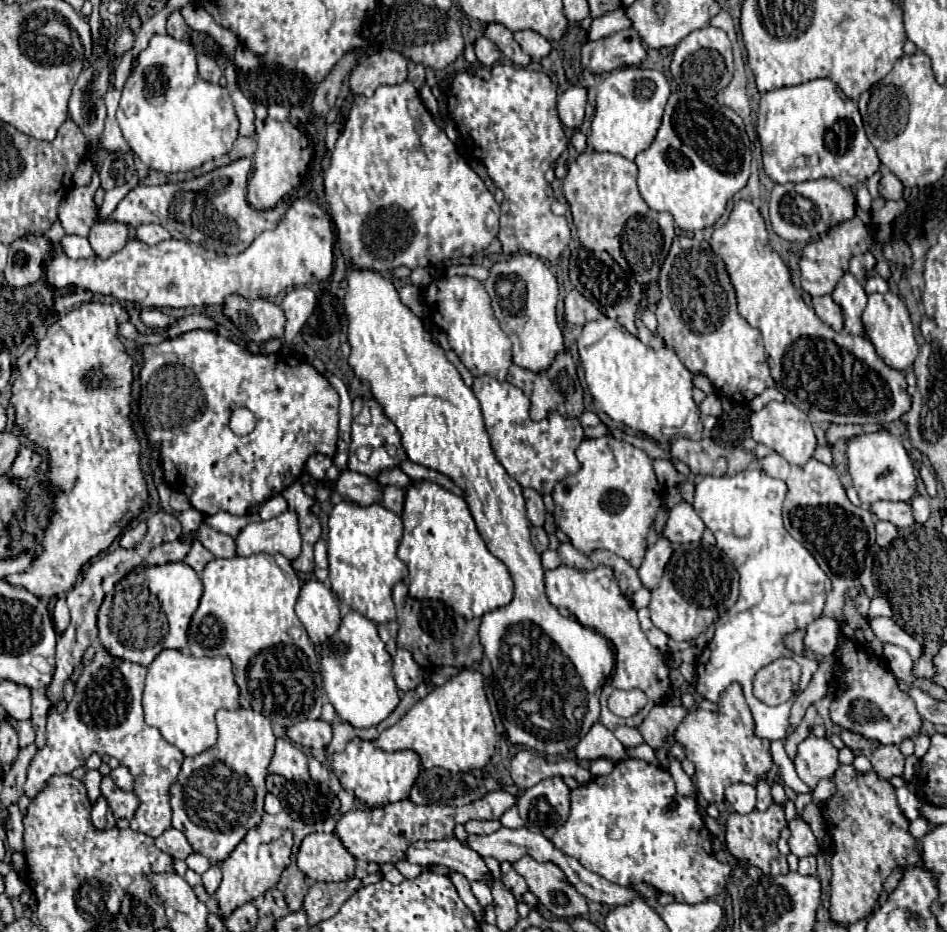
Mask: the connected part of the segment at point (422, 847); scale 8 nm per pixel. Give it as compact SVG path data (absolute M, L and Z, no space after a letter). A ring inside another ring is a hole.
M457 838L437 842L417 842L417 846L409 846L409 850L405 852L405 860L419 866L441 864L465 874L471 882L479 880L485 882L487 886L493 884L493 880L487 878L489 868L485 866L483 858L475 850L469 850L465 844L461 844Z

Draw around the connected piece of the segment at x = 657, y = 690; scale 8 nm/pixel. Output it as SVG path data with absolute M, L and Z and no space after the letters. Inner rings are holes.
M561 564L555 570L545 570L545 594L555 608L567 608L583 626L605 636L615 650L615 672L613 672L611 680L603 686L603 692L601 692L603 726L607 726L609 730L615 730L615 726L619 726L619 724L637 726L649 714L649 710L655 704L659 704L663 700L663 696L667 694L667 690L671 686L669 666L665 662L665 656L647 640L647 636L639 628L637 610L631 606L627 596L621 594L617 580L613 576L613 570L607 566L597 566L593 570L577 570L577 568L569 568L569 566ZM615 688L621 688L621 690L639 688L645 692L647 704L635 716L619 718L607 708L607 698Z

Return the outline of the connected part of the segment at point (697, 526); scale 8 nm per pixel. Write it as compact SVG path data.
M681 500L677 506L671 508L663 536L671 542L699 542L703 530L705 524L701 522L693 504Z

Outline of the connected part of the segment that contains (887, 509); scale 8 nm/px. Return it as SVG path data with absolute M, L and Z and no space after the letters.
M889 500L873 502L873 504L871 504L871 512L873 512L879 520L893 522L897 528L907 528L907 526L915 524L911 506L909 506L907 502L889 502Z

